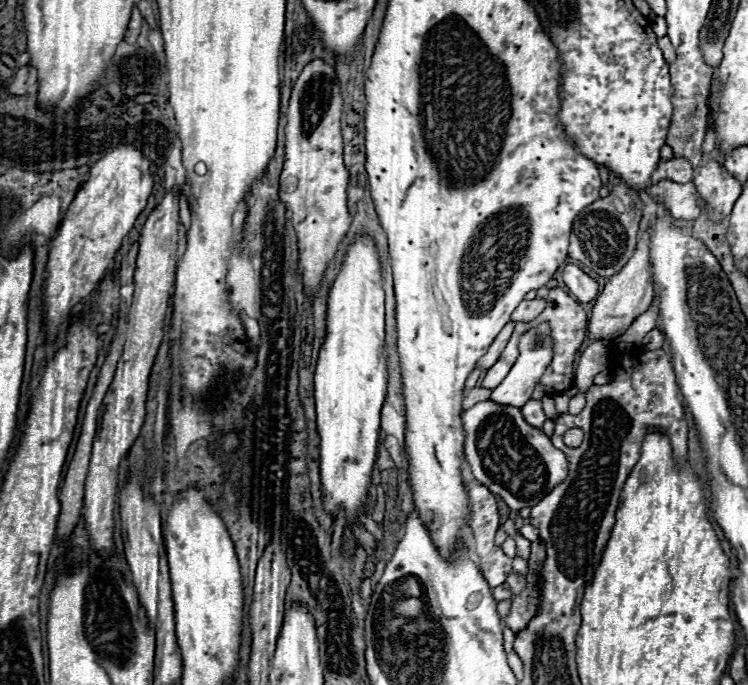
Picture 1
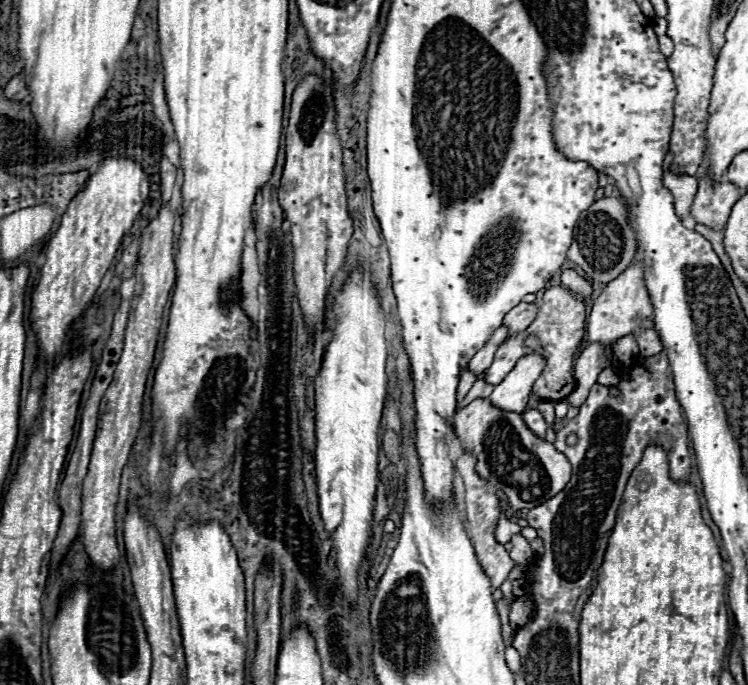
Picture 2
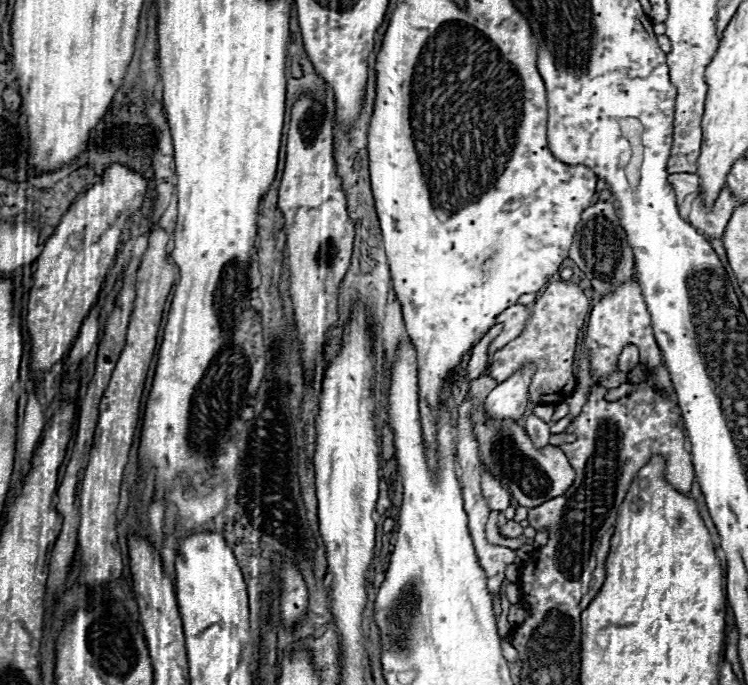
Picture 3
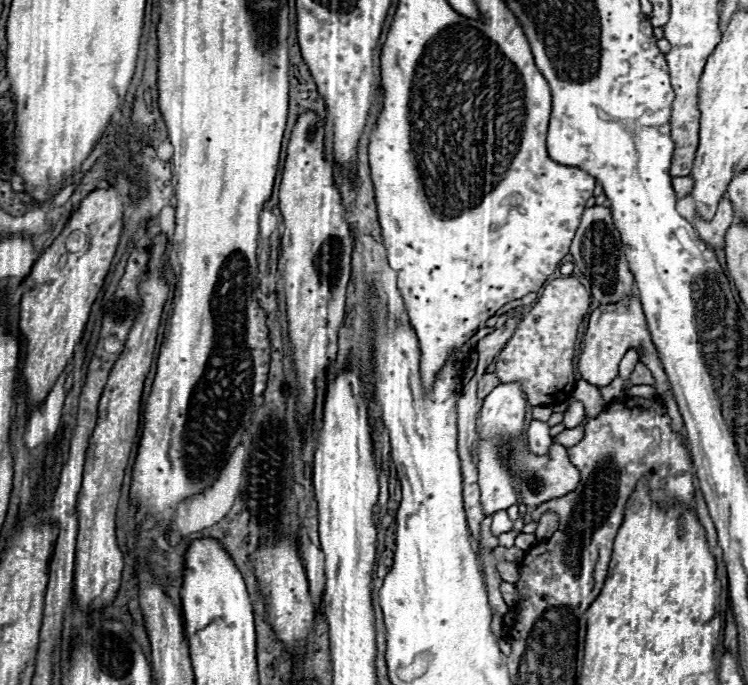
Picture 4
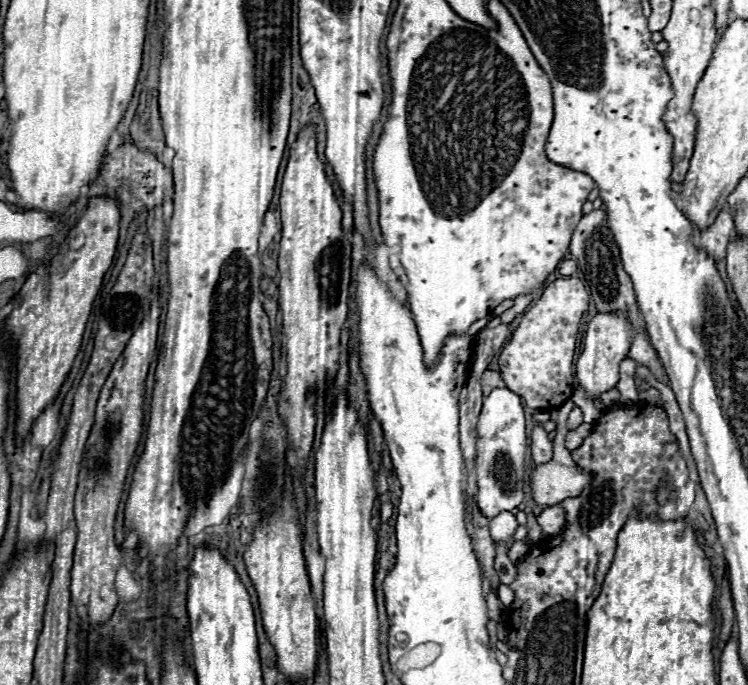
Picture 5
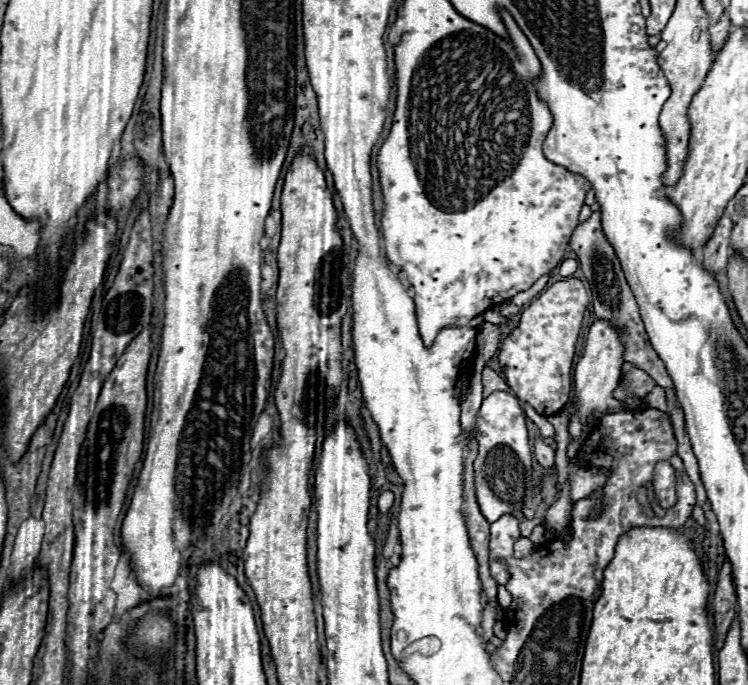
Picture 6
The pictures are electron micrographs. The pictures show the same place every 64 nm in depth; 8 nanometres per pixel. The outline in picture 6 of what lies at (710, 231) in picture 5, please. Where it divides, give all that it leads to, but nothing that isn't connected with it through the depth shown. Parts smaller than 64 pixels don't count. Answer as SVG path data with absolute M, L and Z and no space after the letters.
M722 216L708 238L708 242L702 248L702 262L706 270L718 274L722 268L726 268L728 254L730 254L730 234L732 234L732 220L728 216Z

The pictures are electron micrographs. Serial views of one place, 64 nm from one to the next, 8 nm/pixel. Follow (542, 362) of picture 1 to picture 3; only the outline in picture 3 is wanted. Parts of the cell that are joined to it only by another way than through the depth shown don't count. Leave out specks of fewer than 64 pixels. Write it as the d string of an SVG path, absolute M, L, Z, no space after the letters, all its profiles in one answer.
M526 364L522 370L514 372L508 380L500 382L484 400L488 416L494 418L514 418L518 420L528 404L528 386L536 372L534 364Z

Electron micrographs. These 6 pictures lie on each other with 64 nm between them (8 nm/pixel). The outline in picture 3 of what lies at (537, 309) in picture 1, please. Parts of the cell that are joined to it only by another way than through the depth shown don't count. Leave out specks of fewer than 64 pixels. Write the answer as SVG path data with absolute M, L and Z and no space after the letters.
M524 304L510 306L506 312L502 312L500 318L498 318L498 322L504 324L504 330L502 330L502 334L490 344L488 354L492 356L498 348L506 346L506 342L514 340L514 338L524 330L524 326L526 326L526 322L530 320L530 316L532 316L532 306L524 306Z

